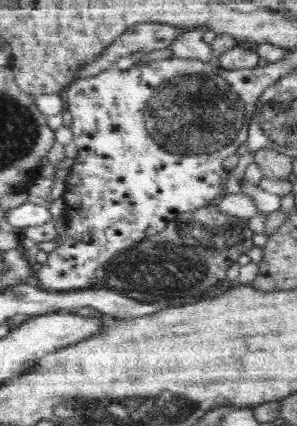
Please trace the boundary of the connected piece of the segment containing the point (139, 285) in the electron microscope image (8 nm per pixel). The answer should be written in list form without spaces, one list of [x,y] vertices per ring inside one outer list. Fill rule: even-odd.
[[[216,202],[182,213],[162,232],[152,234],[112,257],[105,267],[106,288],[118,292],[142,292],[142,302],[158,302],[158,298],[171,300],[173,304],[202,302],[202,299],[210,298],[210,294],[216,294],[216,290],[224,290],[228,269],[252,247],[254,232],[246,224],[245,218],[235,220],[222,214]]]

